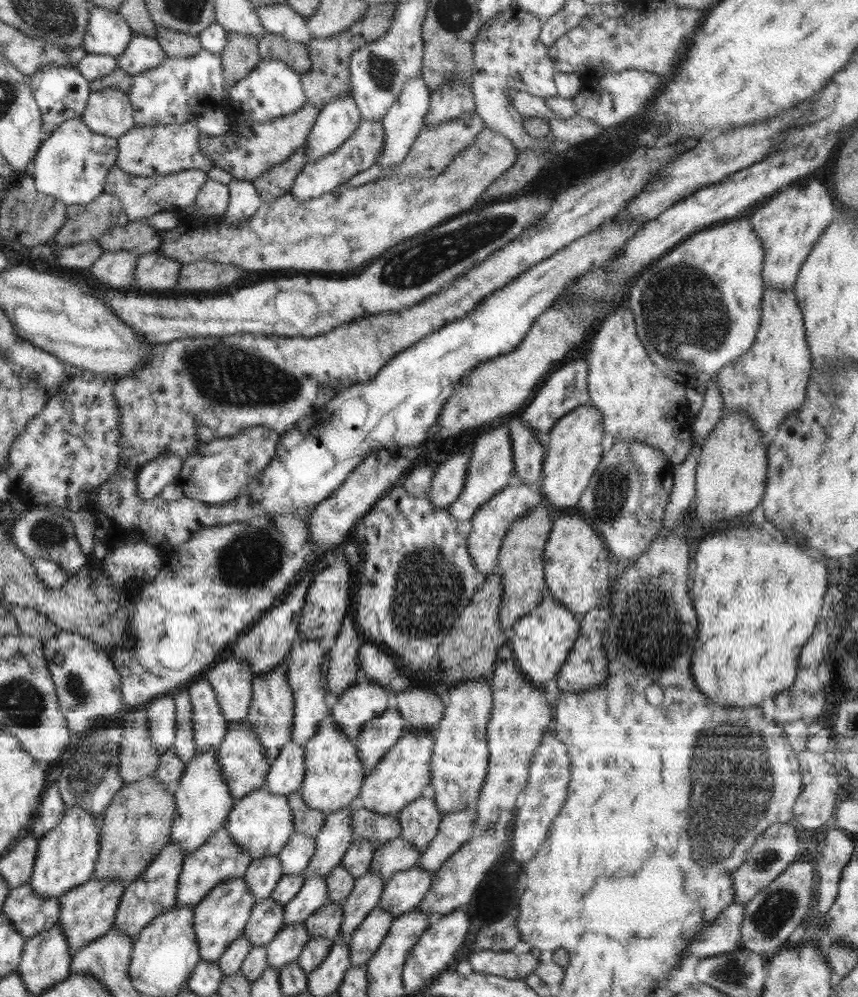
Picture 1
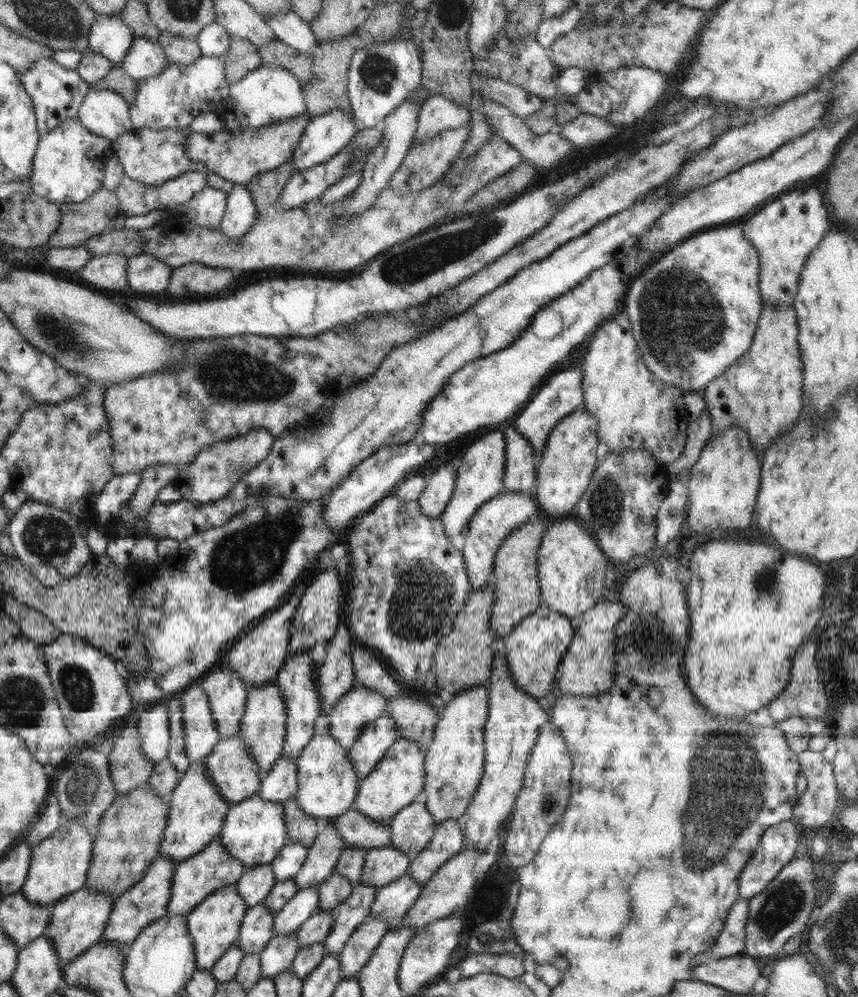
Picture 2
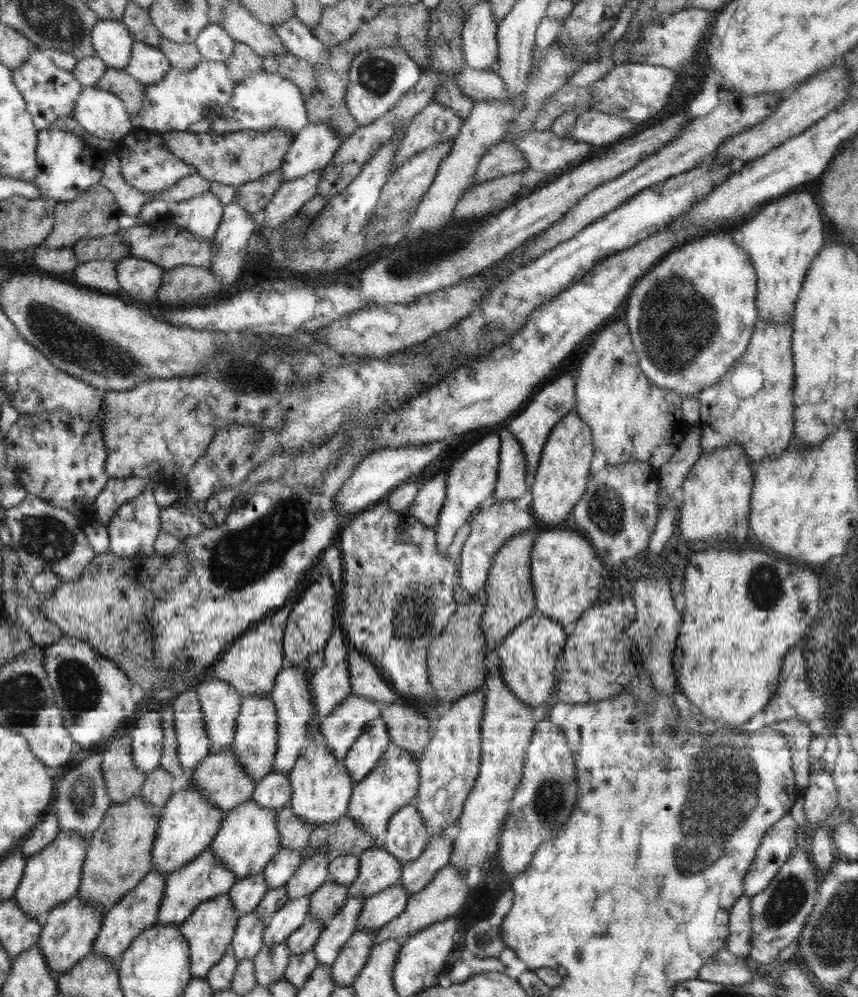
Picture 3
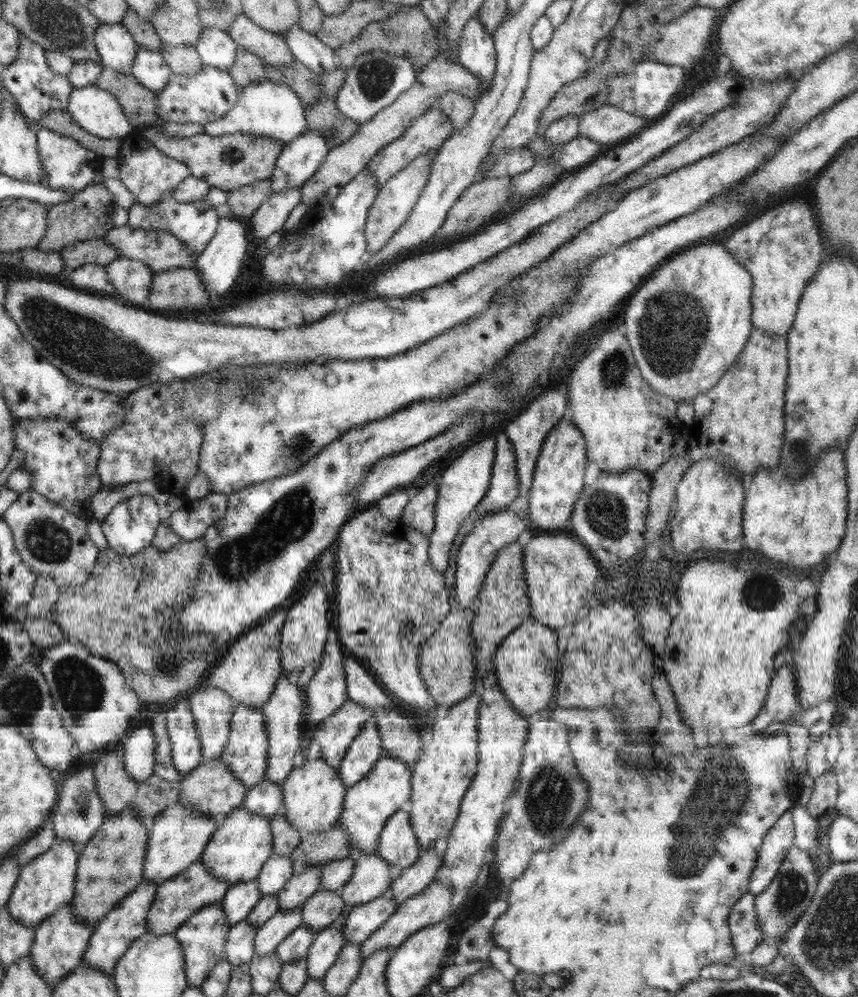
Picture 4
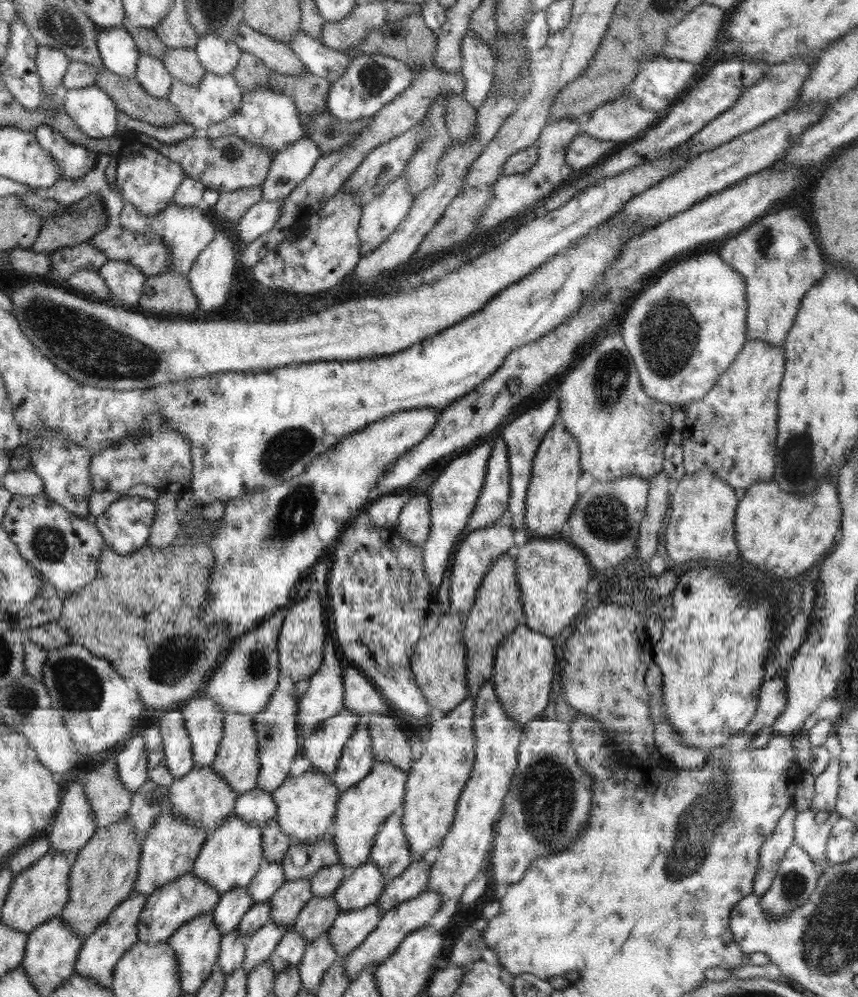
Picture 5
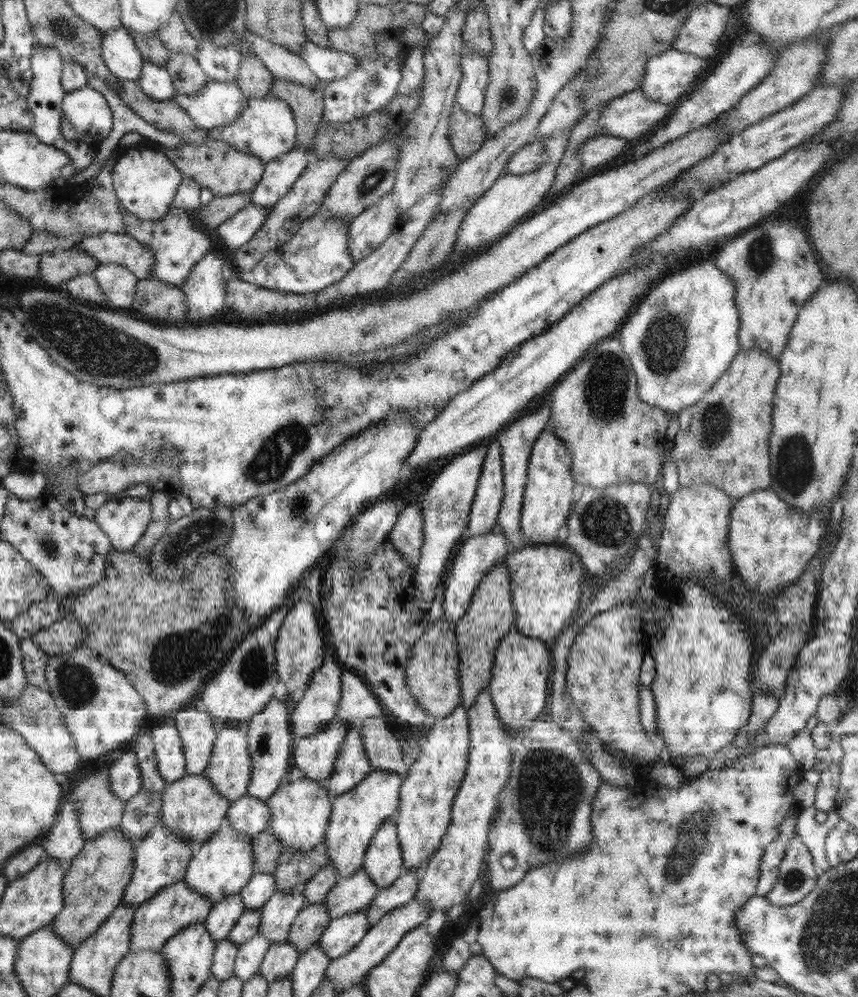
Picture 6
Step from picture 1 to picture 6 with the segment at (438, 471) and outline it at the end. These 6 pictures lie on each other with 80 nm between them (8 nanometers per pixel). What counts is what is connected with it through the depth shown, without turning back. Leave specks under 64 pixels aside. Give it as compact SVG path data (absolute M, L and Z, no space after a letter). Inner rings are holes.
M400 506L398 518L387 536L395 549L413 566L417 566L420 560L422 546L423 520L421 507Z

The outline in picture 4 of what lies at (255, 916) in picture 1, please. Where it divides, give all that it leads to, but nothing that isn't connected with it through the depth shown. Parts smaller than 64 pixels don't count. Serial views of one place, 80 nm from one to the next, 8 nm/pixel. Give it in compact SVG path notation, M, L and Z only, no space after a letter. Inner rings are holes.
M246 919L231 926L224 945L224 958L233 966L249 963L255 954L254 938L258 928Z

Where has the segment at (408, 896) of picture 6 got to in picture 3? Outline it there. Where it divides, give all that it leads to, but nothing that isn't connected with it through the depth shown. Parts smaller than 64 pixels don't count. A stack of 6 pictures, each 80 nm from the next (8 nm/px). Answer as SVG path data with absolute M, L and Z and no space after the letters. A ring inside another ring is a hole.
M444 831L430 837L422 854L402 867L400 883L409 894L420 892L441 868L449 864L453 840L443 834Z

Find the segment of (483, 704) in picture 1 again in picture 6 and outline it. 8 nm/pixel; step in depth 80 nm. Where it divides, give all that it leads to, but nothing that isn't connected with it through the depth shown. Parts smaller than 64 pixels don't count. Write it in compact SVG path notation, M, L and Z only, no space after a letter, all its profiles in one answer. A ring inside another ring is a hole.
M461 704L448 717L435 718L426 743L421 746L420 760L411 764L402 781L395 823L405 870L420 867L422 860L435 853L446 834L452 803L462 786L468 766L469 733L468 709Z

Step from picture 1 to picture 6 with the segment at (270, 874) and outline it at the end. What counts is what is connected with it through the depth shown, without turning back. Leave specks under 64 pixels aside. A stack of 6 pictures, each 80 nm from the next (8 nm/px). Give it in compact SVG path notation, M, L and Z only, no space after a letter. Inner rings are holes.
M237 892L225 896L220 902L214 903L202 923L208 931L208 935L217 943L228 937L244 911L241 894Z

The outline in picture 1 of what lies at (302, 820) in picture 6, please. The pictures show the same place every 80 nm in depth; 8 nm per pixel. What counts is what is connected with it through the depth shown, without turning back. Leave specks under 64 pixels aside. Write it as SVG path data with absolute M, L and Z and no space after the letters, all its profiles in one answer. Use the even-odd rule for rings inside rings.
M332 716L319 723L316 734L303 749L306 770L299 792L306 804L312 810L319 810L328 815L356 803L366 774L354 741L340 731Z

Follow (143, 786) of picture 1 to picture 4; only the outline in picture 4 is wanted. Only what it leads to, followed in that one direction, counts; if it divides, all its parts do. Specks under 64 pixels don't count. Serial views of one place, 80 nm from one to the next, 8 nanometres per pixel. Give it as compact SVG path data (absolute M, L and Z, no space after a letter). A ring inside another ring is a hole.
M133 805L118 814L108 814L104 824L80 850L75 874L74 896L70 902L74 915L96 926L128 893L143 881L144 861L149 839L148 825L142 823Z

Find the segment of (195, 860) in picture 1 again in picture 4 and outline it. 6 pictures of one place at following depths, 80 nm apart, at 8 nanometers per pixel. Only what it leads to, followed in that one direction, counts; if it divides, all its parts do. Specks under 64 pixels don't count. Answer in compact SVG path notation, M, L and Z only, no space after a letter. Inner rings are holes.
M197 860L190 868L176 876L165 880L162 885L158 885L156 894L146 915L146 929L154 937L164 934L175 934L179 926L188 920L195 912L209 904L221 902L230 884L216 878Z

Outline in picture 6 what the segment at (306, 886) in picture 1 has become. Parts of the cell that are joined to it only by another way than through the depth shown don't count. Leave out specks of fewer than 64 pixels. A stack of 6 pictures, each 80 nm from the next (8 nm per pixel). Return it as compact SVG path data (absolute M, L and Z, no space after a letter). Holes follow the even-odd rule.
M260 932L239 945L234 961L234 975L242 981L250 980L250 977L259 972L260 965L271 944L272 942Z

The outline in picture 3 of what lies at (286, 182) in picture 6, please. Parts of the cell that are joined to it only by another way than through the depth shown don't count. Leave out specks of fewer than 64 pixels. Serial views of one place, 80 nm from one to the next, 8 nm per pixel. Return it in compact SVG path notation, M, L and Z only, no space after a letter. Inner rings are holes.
M308 123L294 135L292 146L280 166L283 182L302 178L326 167L344 138L331 124Z

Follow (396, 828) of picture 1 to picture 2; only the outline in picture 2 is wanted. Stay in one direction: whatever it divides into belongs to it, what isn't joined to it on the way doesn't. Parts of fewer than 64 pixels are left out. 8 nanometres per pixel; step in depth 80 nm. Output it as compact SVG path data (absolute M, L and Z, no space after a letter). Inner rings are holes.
M352 808L334 819L333 825L343 838L346 849L382 848L391 842L388 822L379 824Z

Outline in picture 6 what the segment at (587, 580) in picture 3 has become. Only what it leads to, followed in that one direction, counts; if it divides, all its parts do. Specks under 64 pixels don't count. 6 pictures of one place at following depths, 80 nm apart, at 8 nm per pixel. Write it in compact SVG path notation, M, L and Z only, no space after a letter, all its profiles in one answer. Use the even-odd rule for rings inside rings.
M528 544L508 553L504 561L510 572L511 604L517 614L513 626L525 636L532 636L532 639L540 639L548 644L582 610L580 584L587 575L579 556L572 549Z

